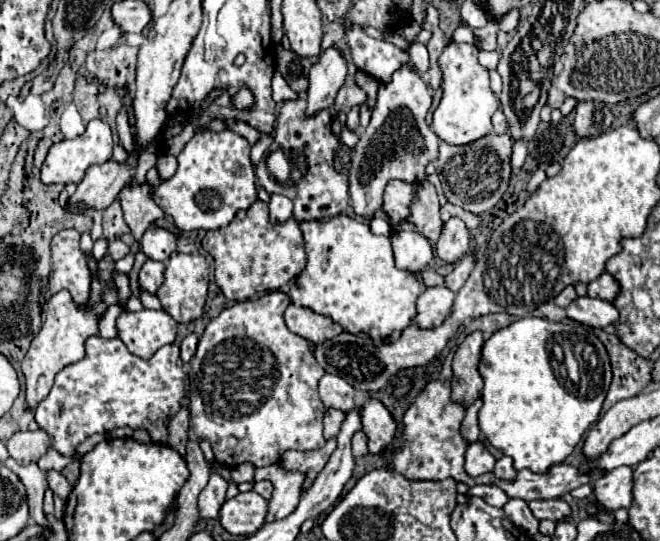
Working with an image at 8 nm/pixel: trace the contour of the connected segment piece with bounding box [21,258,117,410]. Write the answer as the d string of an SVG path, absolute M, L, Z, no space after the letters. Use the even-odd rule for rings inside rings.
M91 258L89 268L93 272L93 282L91 282L91 300L89 304L93 306L91 312L81 312L77 304L71 300L71 294L67 290L61 290L53 294L47 302L47 314L41 332L33 338L29 352L23 358L23 376L27 380L27 410L35 410L41 400L47 398L47 392L51 392L53 378L59 370L63 370L67 364L73 364L85 356L85 340L89 336L97 334L97 322L105 314L107 306L117 302L117 290L113 290L105 280L97 276L97 262Z

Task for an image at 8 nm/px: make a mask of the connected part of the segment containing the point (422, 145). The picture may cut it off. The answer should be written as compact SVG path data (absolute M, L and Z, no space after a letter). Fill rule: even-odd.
M403 66L393 74L389 84L379 86L377 106L373 109L369 126L363 130L357 146L353 148L349 166L349 196L357 216L371 220L375 212L381 212L383 188L391 180L407 180L407 184L417 184L425 178L425 168L437 158L437 148L441 142L425 122L429 108L431 92L417 70Z

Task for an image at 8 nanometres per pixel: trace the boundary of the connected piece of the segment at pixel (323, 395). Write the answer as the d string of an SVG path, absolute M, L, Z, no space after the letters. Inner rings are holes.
M325 374L319 380L319 398L321 398L323 406L327 406L327 408L339 408L343 412L351 412L351 408L355 408L353 394L355 394L353 386L347 384L339 376Z

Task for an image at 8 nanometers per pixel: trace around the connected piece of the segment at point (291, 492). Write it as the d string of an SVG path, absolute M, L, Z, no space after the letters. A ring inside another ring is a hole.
M279 464L267 466L267 468L257 468L255 470L255 480L271 480L275 490L269 500L269 512L267 512L267 522L287 518L299 504L299 498L303 496L303 472L287 472L279 468Z

